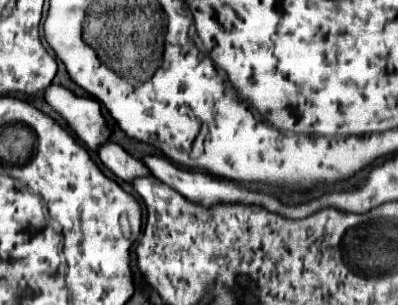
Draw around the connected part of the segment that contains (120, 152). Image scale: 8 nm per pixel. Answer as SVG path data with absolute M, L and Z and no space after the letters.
M104 142L98 148L98 158L112 174L116 174L124 182L150 174L150 170L140 160L132 158L122 146L118 146L114 142Z

